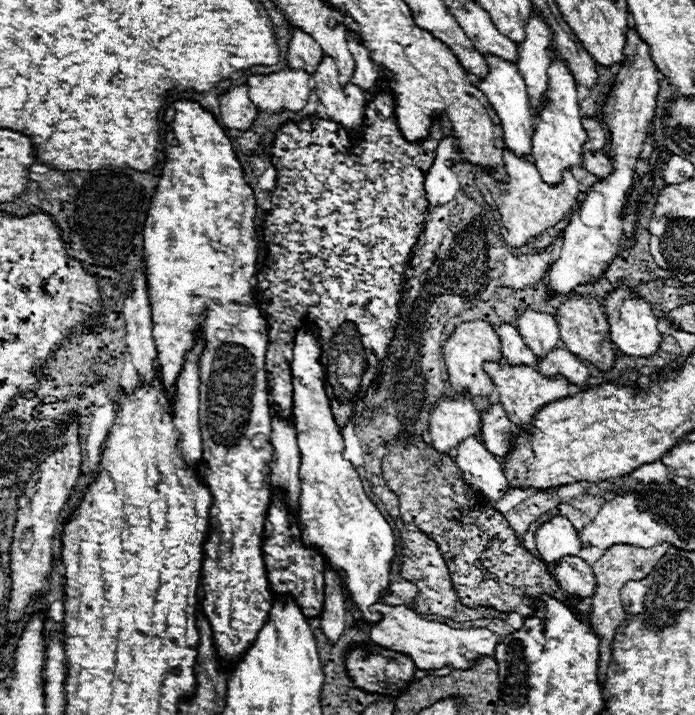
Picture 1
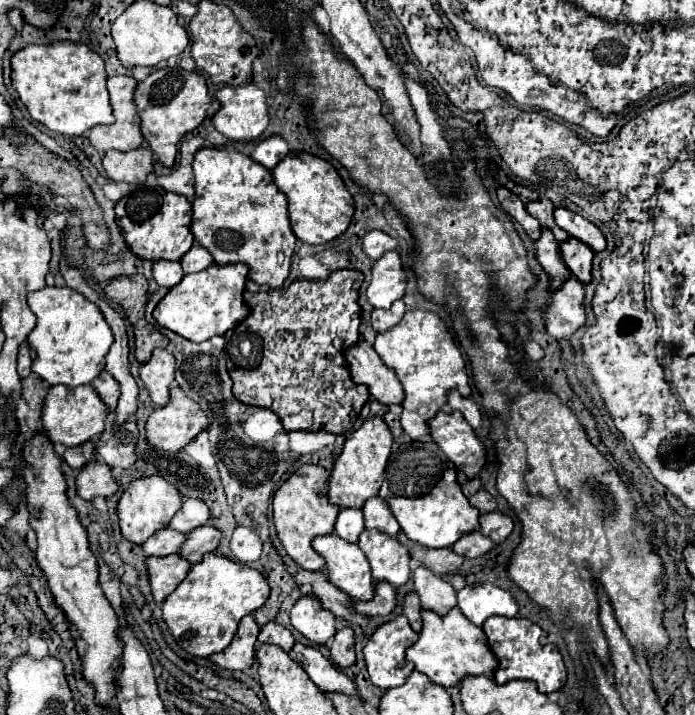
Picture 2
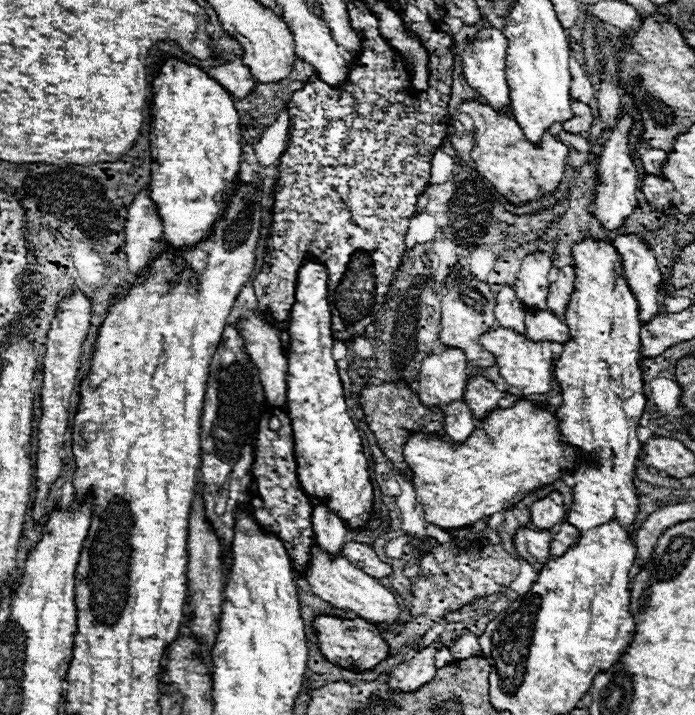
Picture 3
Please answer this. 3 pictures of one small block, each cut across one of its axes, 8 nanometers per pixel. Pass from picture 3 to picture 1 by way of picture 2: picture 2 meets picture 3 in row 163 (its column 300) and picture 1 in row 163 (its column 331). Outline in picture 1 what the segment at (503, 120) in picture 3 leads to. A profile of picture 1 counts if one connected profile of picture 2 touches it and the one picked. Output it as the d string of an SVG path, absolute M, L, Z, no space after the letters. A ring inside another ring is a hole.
M504 148L504 172L508 176L508 182L498 182L492 178L490 172L476 166L474 168L474 180L476 180L476 186L480 188L482 196L486 198L486 202L494 204L500 210L502 226L506 230L504 240L510 246L516 246L516 248L524 246L528 238L534 238L542 230L554 226L572 210L572 204L578 196L578 180L572 176L570 170L562 172L564 178L558 186L548 186L540 178L536 166L526 156L516 156L514 152Z

